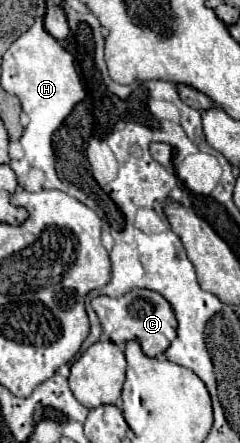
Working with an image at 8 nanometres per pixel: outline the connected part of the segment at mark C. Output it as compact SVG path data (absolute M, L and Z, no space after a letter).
M132 289L122 297L94 297L92 299L92 309L96 311L104 333L110 337L114 343L128 343L136 339L144 353L148 357L158 357L162 355L170 343L176 339L176 315L172 305L156 291L150 289Z

